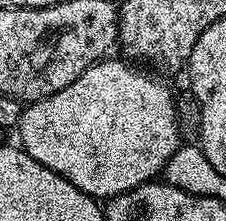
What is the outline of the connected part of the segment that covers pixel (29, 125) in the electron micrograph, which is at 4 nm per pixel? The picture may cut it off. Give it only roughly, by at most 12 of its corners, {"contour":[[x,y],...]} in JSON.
{"contour":[[104,57],[28,102],[18,142],[96,201],[162,176],[180,112]]}

